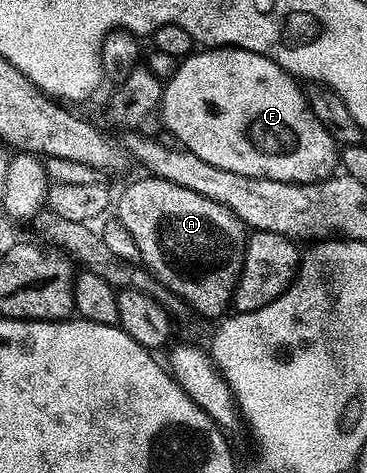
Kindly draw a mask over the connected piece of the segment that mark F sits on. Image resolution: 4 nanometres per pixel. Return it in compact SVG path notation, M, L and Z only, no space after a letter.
M207 47L202 51L192 53L190 57L182 58L175 74L165 82L161 117L163 113L163 121L167 124L168 131L176 137L174 140L182 148L193 151L193 155L198 155L201 159L205 159L205 163L213 163L213 167L225 167L225 171L237 171L237 175L268 177L274 181L293 181L296 183L323 181L326 177L330 177L336 172L337 142L332 139L330 131L317 119L317 115L313 115L313 111L307 106L306 92L301 88L301 85L299 89L299 85L300 82L296 78L286 73L276 61L271 61L268 57L262 57L248 49Z

